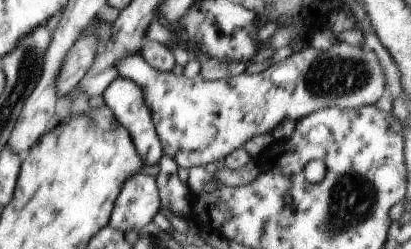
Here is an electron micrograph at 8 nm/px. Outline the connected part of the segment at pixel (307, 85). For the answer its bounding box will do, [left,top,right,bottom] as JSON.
[118,42,385,169]

